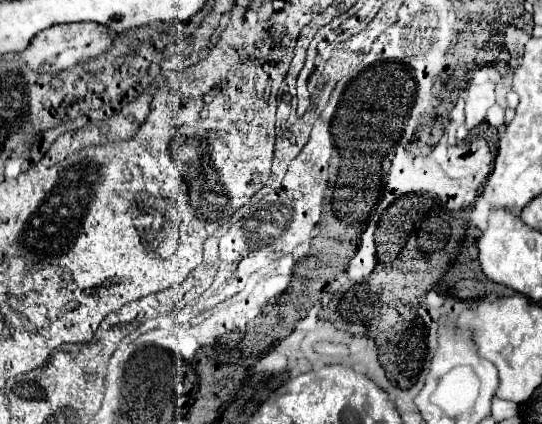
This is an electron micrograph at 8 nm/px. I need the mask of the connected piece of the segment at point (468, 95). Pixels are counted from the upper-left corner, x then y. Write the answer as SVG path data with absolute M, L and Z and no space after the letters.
M493 83L469 85L465 91L467 129L473 129L481 121L485 121L485 113L493 103L495 103L495 85Z

